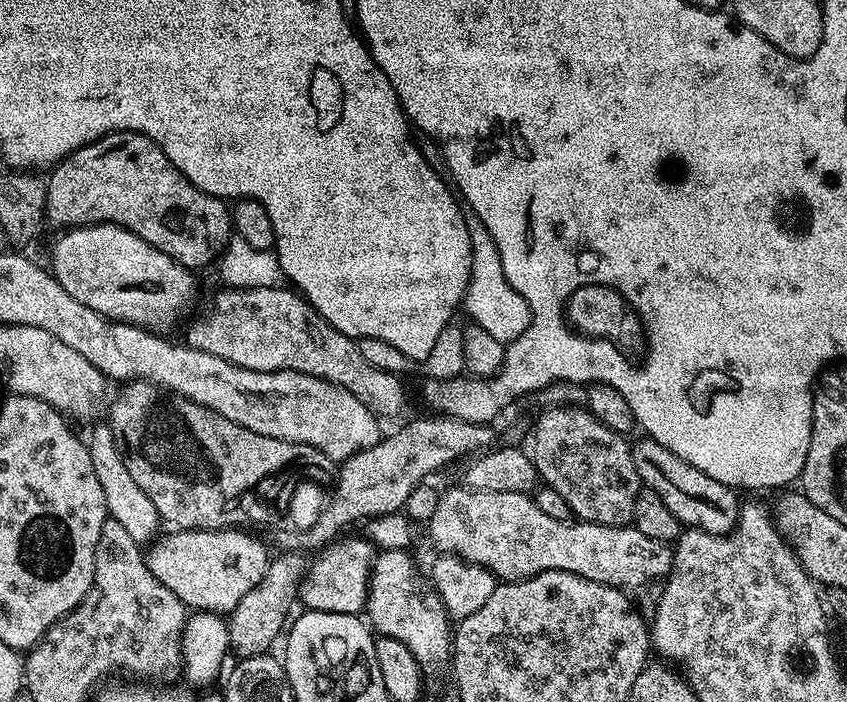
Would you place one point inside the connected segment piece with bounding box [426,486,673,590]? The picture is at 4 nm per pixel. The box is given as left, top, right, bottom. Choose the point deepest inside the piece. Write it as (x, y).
(505, 532)

